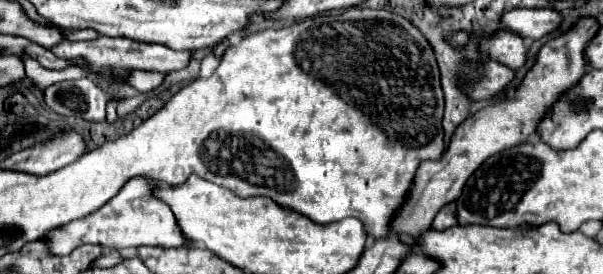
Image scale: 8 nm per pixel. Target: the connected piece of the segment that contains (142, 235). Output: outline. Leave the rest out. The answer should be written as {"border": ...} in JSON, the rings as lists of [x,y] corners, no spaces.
{"border":[[[135,177],[123,185],[123,189],[109,199],[101,209],[71,221],[67,227],[51,229],[45,237],[49,237],[51,253],[71,253],[81,241],[95,243],[111,249],[137,249],[141,245],[161,245],[161,247],[177,247],[185,245],[185,237],[175,223],[173,211],[157,197],[153,197],[155,183],[145,177]]]}

